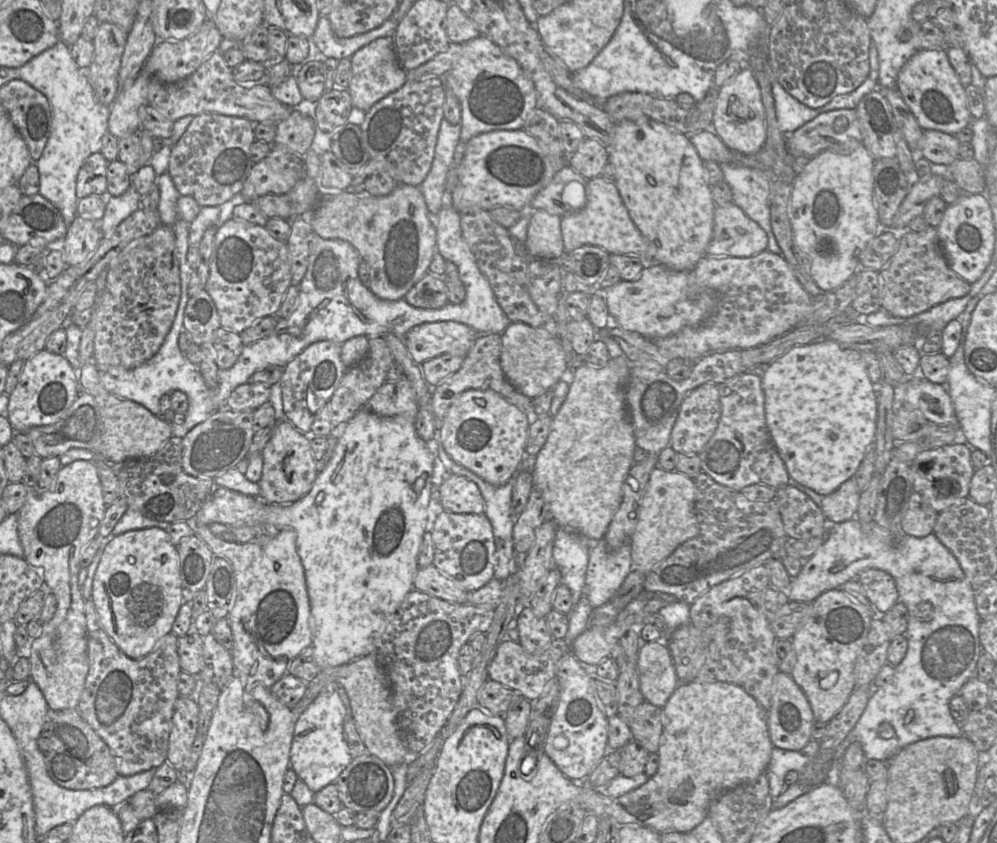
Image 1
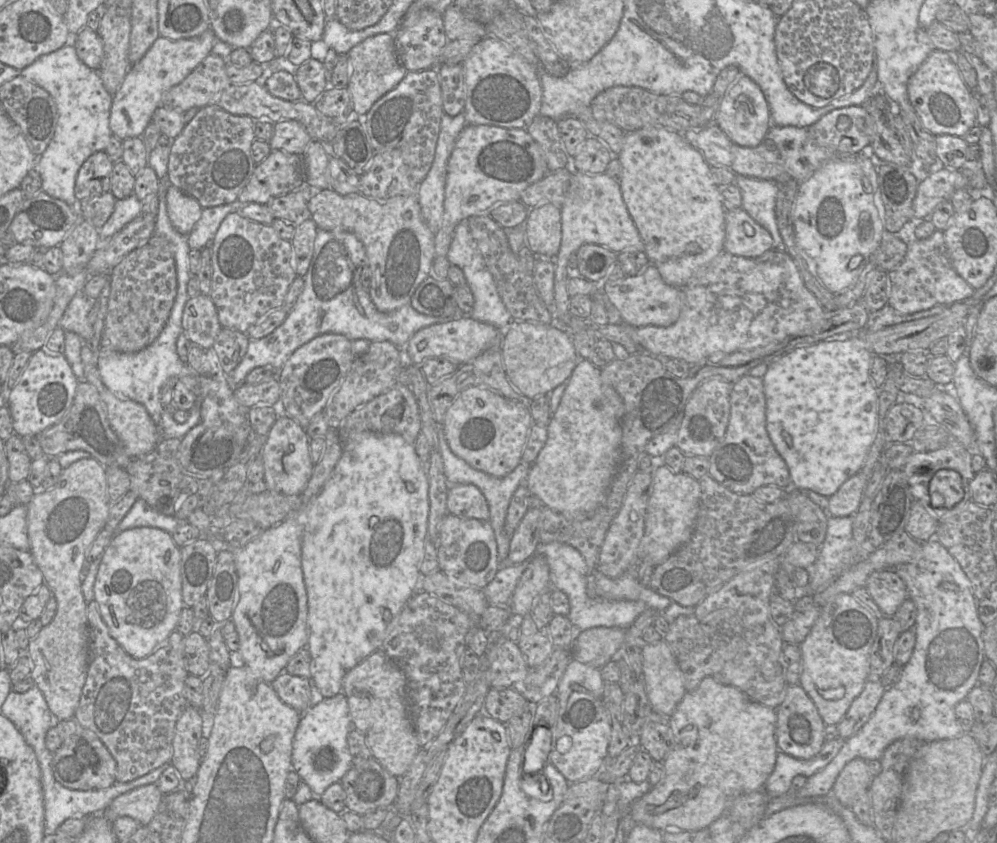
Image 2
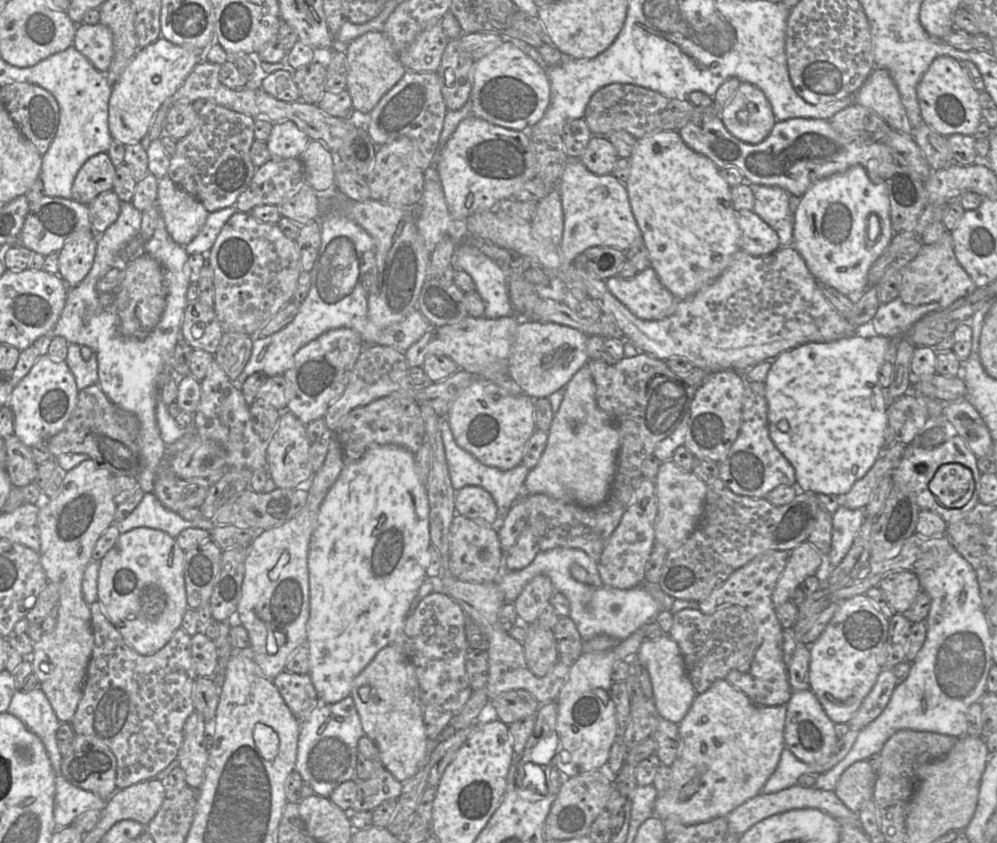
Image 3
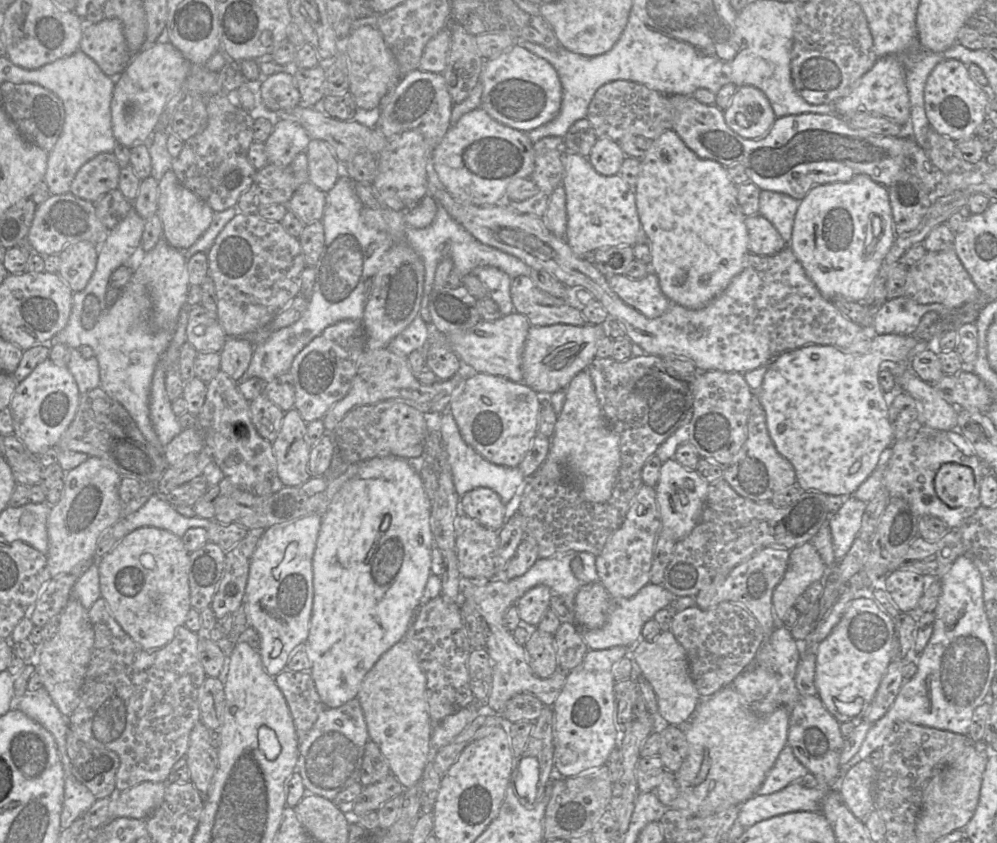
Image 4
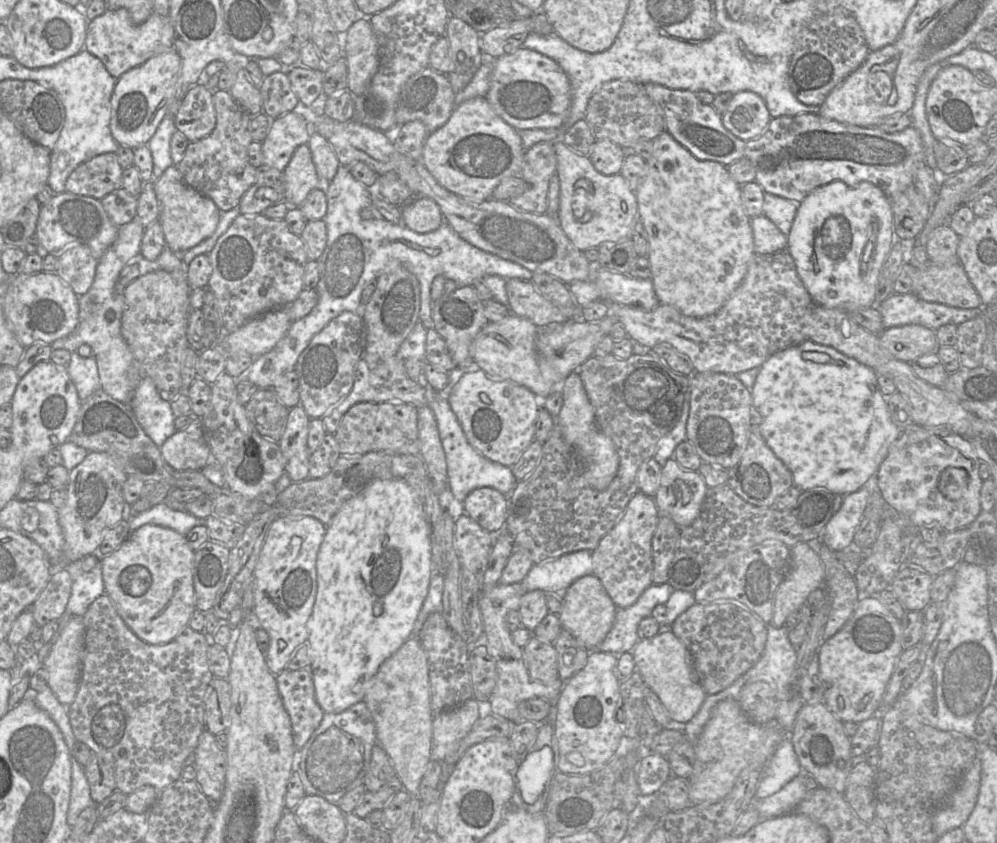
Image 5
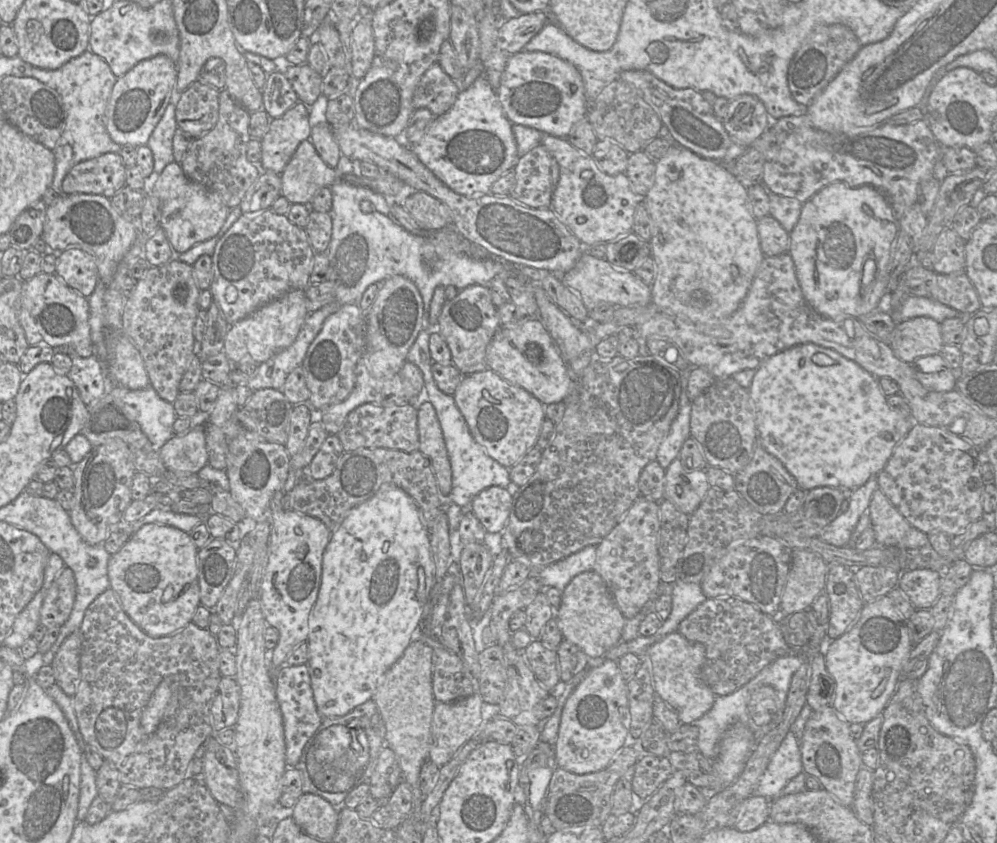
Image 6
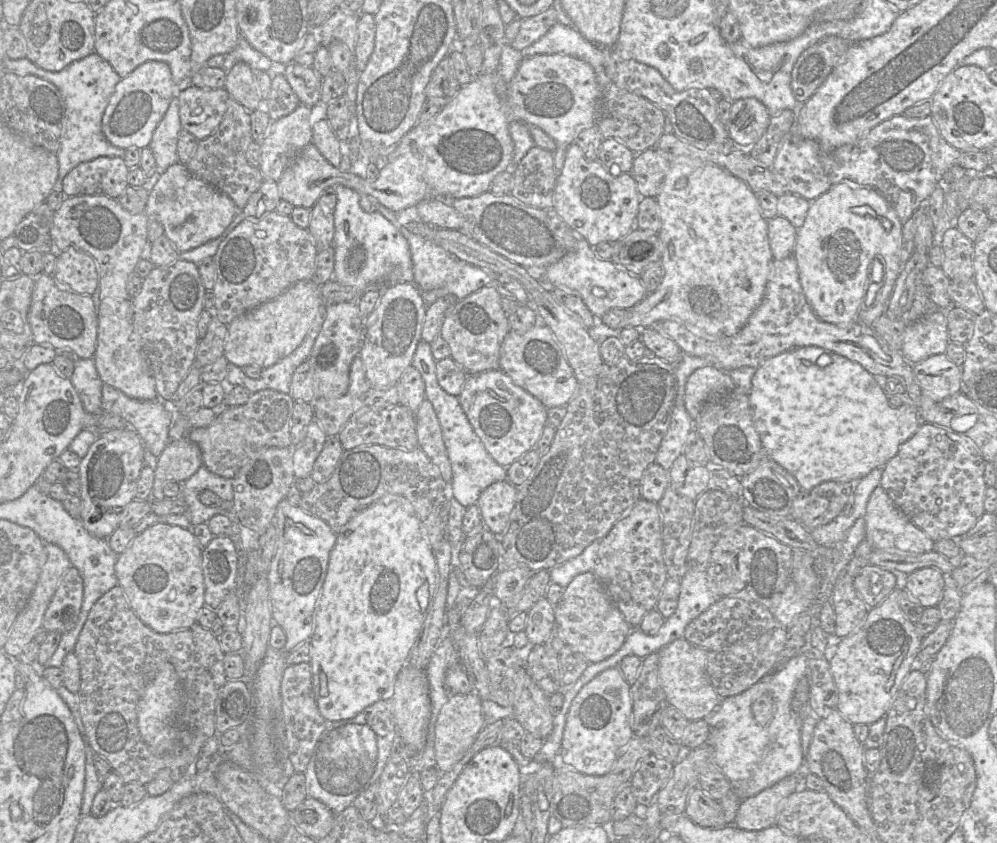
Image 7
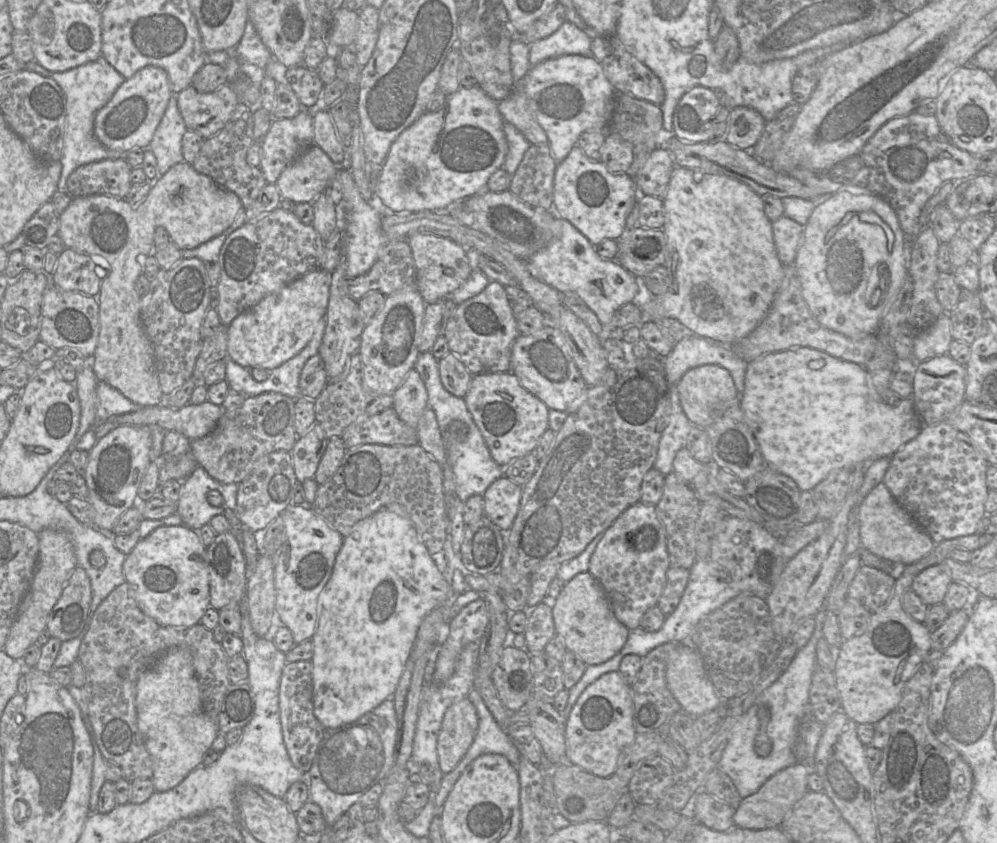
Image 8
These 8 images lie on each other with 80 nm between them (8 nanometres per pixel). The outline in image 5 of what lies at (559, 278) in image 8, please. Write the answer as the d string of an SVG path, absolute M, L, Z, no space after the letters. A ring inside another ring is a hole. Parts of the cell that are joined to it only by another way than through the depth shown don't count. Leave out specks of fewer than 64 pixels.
M591 263L587 280L573 281L568 286L582 307L603 301L651 311L660 305L651 278L634 278L627 273L610 271L597 263Z

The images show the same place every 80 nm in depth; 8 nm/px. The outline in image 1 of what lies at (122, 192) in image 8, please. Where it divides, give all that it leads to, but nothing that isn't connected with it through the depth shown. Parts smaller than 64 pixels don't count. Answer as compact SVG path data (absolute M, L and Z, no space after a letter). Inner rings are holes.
M97 152L91 154L80 167L76 180L76 196L78 199L89 195L104 195L107 193L108 161Z

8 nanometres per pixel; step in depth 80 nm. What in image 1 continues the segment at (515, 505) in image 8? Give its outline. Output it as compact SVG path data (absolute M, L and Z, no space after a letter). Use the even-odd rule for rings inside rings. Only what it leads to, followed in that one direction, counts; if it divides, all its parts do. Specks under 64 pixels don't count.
M446 474L437 489L437 497L443 510L457 514L484 514L485 502L480 490L463 476Z

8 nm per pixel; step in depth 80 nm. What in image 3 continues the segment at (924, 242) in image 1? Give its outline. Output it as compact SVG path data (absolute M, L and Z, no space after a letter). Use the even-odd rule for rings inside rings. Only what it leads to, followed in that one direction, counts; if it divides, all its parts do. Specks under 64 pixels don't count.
M945 231L937 242L922 245L918 255L902 267L900 272L902 283L899 298L904 303L914 306L939 303L940 306L948 307L958 299L972 294L977 288L955 256L949 231Z

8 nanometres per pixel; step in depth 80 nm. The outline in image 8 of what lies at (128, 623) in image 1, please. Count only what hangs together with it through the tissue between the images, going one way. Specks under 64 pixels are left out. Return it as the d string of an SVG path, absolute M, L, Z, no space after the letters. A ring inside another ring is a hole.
M186 525L160 526L140 539L123 563L126 582L132 587L132 597L143 613L163 626L190 627L201 623L210 606L210 574L207 546L195 530Z

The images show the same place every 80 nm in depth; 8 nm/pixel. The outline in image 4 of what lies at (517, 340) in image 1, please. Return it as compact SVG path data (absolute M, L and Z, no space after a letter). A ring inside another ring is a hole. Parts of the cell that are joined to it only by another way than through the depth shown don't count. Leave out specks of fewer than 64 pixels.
M601 324L531 326L522 352L522 382L536 393L552 394L566 389L574 376L587 369L596 357L597 343L605 336Z

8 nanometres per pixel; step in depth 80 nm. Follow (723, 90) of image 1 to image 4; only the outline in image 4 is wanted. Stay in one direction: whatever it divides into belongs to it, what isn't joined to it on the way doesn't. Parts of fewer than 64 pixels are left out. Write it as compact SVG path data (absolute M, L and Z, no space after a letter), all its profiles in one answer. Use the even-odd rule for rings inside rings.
M753 86L738 87L723 114L733 132L752 140L763 138L776 119L769 100Z

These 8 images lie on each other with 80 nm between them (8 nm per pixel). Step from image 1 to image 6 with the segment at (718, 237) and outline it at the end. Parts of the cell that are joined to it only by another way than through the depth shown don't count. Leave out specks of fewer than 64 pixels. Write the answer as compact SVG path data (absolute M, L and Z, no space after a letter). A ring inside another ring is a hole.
M774 217L757 219L757 232L764 257L789 253L790 233Z

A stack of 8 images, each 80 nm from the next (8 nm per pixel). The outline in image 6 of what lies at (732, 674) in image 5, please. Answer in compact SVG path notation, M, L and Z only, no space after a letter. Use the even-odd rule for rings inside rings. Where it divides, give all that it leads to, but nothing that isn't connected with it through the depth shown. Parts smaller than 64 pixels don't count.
M731 597L706 599L681 621L677 632L705 646L702 676L716 696L735 692L775 659L793 652L773 618L754 605Z

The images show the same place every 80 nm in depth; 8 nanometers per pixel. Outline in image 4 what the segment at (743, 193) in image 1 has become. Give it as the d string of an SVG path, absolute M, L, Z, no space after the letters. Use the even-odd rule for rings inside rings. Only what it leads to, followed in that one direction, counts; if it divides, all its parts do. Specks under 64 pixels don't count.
M761 190L759 194L759 214L774 225L787 246L792 238L798 205L798 200L780 192Z

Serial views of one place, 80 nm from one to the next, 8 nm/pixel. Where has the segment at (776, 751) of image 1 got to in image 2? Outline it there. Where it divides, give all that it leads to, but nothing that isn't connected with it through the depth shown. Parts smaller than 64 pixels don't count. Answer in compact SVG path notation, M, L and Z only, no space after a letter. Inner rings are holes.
M840 737L826 739L819 753L806 760L778 751L774 769L764 785L764 791L769 798L788 793L795 776L803 775L808 778L823 769L838 754L844 743L845 740Z

